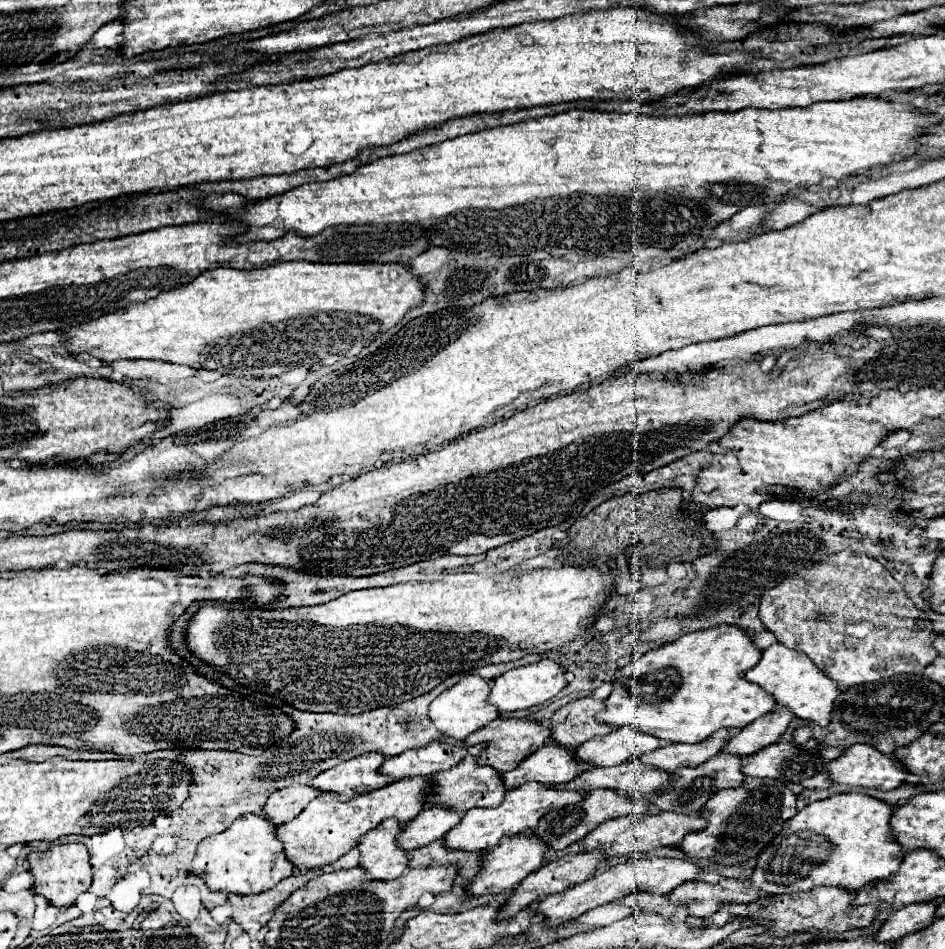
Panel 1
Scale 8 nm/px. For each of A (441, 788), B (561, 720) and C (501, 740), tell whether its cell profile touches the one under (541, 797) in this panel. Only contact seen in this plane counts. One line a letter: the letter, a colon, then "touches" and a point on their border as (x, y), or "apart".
A: touches (486, 807)
B: apart
C: apart

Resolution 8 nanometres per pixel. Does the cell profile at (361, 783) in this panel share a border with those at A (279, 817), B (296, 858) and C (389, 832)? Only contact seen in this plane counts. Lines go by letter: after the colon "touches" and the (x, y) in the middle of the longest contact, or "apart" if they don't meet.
A: touches (314, 788)
B: touches (355, 796)
C: apart

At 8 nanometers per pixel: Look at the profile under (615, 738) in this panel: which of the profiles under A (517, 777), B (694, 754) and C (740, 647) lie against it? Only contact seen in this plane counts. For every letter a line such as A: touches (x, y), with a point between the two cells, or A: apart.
A: touches (580, 761)
B: touches (650, 752)
C: touches (641, 731)

